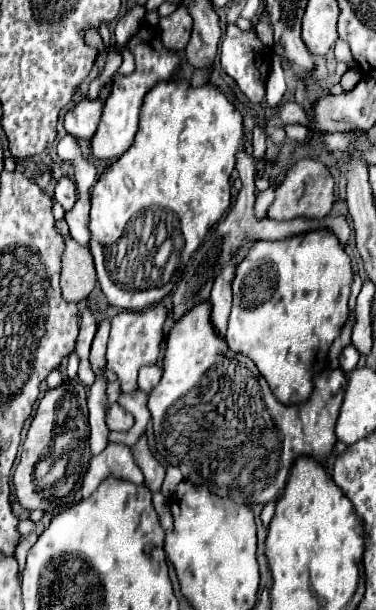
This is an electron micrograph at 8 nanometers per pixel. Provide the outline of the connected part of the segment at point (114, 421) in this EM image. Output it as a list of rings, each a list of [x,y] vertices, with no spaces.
[[[114,403],[108,407],[106,423],[110,431],[128,431],[134,425],[134,415],[128,413],[124,407],[120,407],[118,403]]]

